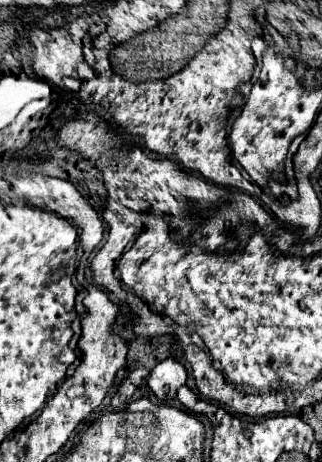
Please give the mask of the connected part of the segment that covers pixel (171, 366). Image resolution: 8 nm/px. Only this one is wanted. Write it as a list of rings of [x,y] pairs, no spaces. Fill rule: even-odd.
[[[168,358],[168,360],[160,362],[160,364],[150,372],[150,376],[146,378],[146,382],[148,382],[150,390],[152,390],[160,400],[164,400],[164,398],[175,398],[176,388],[182,386],[182,384],[186,384],[186,378],[188,378],[186,368],[184,368],[180,362]],[[164,386],[170,386],[168,394],[164,392]]]

